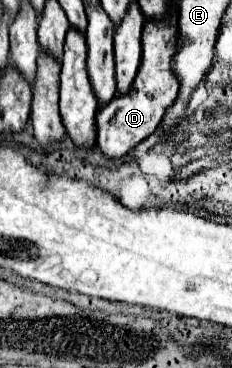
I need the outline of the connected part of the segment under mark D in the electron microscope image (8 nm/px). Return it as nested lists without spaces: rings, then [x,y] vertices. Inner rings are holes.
[[[172,17],[172,25],[168,29],[156,29],[156,25],[144,25],[142,31],[142,65],[138,69],[138,77],[132,85],[132,93],[128,97],[114,97],[112,105],[104,105],[96,115],[98,139],[96,145],[106,159],[122,159],[126,157],[138,143],[142,143],[148,135],[154,133],[164,109],[172,105],[178,93],[176,77],[172,77],[170,59],[176,51],[176,17]]]

